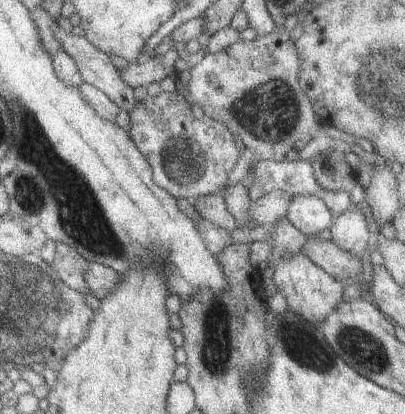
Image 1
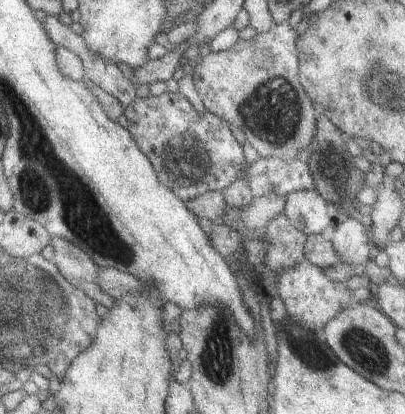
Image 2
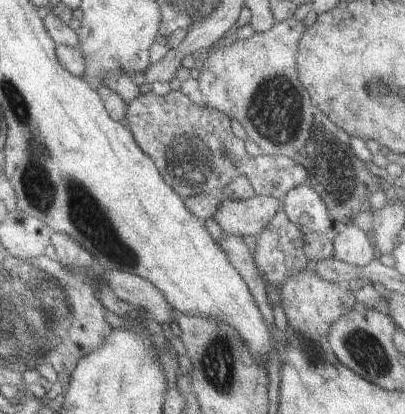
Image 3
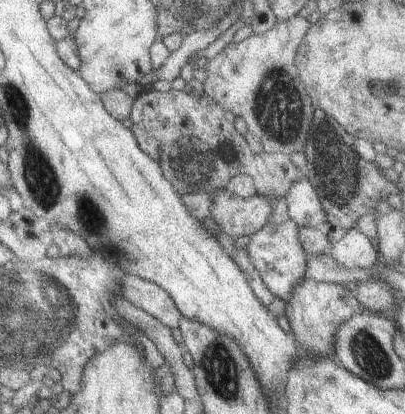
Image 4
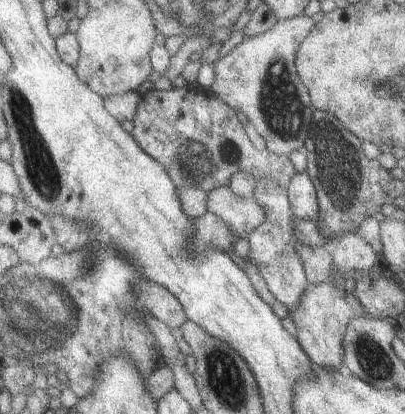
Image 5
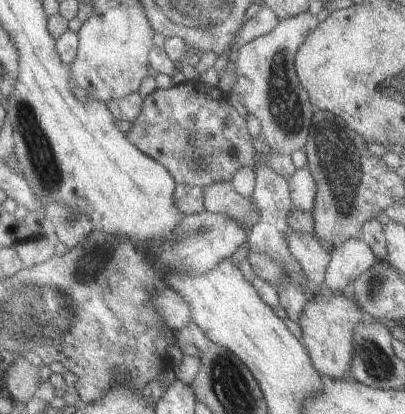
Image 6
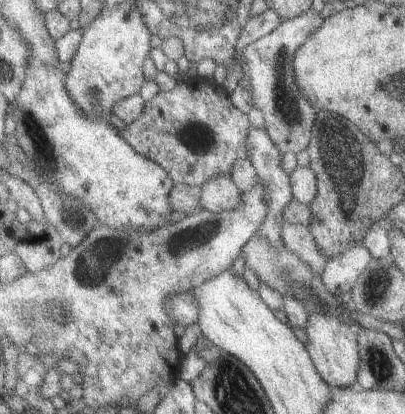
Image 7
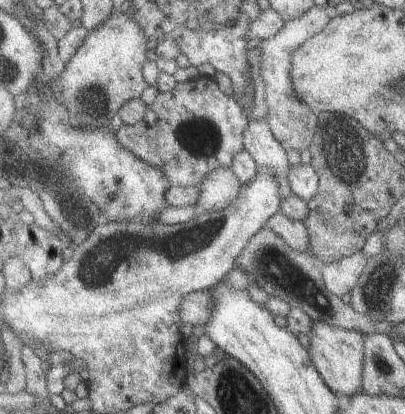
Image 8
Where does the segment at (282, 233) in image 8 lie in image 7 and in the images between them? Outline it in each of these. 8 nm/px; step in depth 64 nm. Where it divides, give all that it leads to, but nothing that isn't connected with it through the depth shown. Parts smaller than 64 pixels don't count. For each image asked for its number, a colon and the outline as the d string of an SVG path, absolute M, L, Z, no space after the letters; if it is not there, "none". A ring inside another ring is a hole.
7: M283 224L283 242L285 248L289 248L291 252L295 252L297 256L301 256L303 260L307 260L317 274L323 274L327 268L327 256L319 250L315 236L311 234L309 226L299 226L299 224Z

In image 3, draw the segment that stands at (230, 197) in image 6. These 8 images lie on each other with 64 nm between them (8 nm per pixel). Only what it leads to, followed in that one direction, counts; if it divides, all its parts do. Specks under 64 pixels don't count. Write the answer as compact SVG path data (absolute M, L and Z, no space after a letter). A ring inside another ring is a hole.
M253 196L249 200L225 198L213 220L231 236L257 236L281 210L283 200L275 196Z

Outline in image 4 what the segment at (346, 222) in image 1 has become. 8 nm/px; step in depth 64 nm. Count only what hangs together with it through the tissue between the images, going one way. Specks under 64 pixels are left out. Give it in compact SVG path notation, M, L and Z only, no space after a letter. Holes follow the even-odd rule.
M347 230L347 234L335 244L333 256L343 266L361 270L371 270L381 260L379 248L375 248L359 230Z

